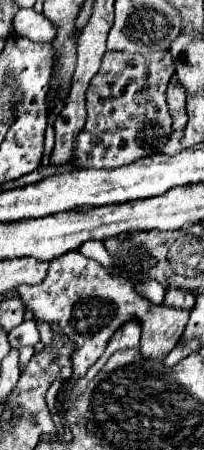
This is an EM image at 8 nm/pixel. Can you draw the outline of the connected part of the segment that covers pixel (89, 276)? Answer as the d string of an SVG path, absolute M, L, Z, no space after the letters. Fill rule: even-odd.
M68 251L58 259L50 261L48 277L34 287L18 287L18 297L24 307L50 325L58 325L58 331L72 339L72 377L68 383L78 381L86 371L102 357L110 337L126 323L138 321L142 327L140 355L150 361L164 361L164 357L178 345L178 339L186 327L188 311L168 309L154 305L146 297L134 291L134 285L118 275L112 275L98 261L84 257L78 251Z

